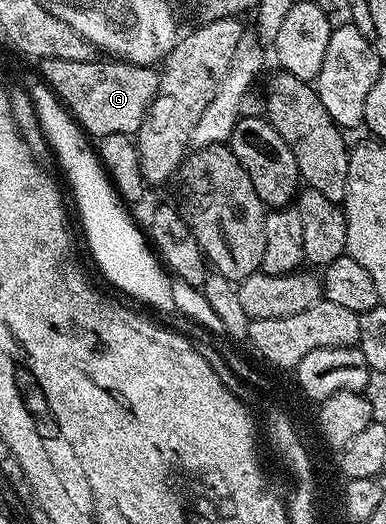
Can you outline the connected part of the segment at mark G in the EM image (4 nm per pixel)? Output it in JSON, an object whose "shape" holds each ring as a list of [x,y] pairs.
{"shape":[[[46,59],[40,61],[38,72],[45,84],[59,97],[61,104],[68,109],[81,129],[93,138],[99,139],[106,135],[127,133],[135,135],[142,127],[148,114],[148,108],[154,103],[160,73],[150,65],[135,65],[119,59],[93,59],[91,61],[75,61],[74,59]]]}

